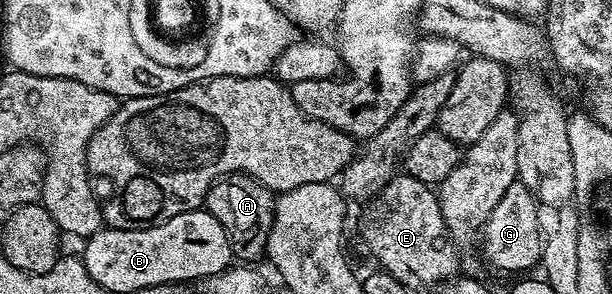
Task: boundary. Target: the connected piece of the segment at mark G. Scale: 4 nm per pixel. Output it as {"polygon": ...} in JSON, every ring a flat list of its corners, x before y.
{"polygon":[[515,181,507,192,503,192,503,200,495,204,495,212,487,216,485,225,479,231,481,250,485,258,497,270,510,270,517,274,520,270,529,270,541,260,541,237,537,223,537,205,531,192,521,181]]}

